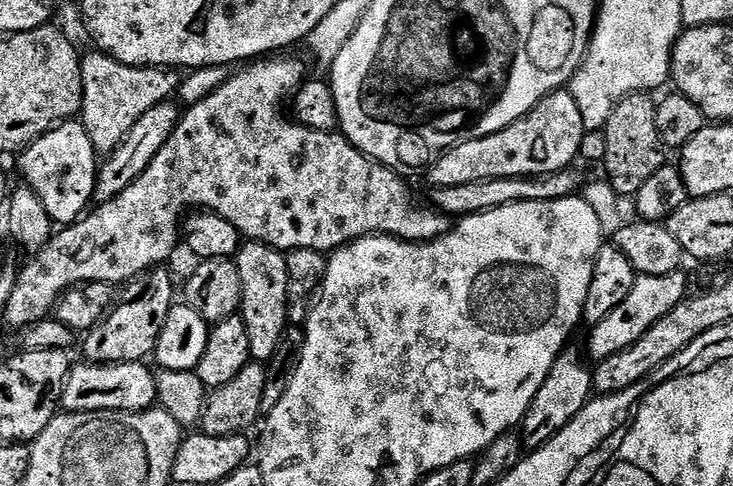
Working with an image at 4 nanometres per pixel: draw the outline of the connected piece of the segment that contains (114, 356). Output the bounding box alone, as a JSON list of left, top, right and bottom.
[83,266,178,363]

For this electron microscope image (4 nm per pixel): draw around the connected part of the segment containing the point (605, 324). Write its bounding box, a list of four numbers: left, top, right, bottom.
[587,271,689,362]

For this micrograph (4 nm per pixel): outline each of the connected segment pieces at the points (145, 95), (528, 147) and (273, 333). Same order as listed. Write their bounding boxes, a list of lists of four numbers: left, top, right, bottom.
[[79,52,182,154],[430,91,585,189],[234,242,288,362]]

